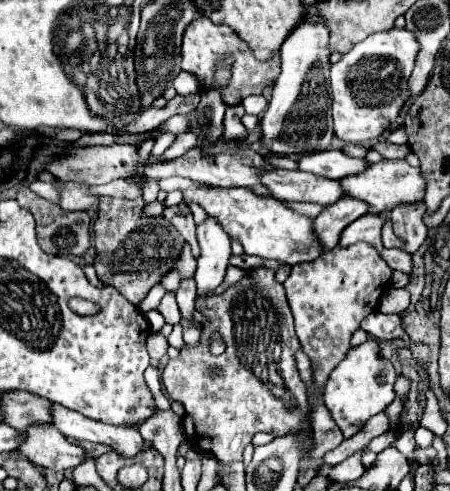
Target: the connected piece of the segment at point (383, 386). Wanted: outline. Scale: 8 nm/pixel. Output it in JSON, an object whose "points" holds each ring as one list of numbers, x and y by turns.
{"points":[[368,339,366,343,352,347,348,351,342,363,338,363,330,373,330,381,326,383,324,389,324,403,336,425,342,429,344,437,352,437,354,433,358,433,370,417,384,411,392,403,394,381,396,381,396,371,392,363,380,355,376,339]]}

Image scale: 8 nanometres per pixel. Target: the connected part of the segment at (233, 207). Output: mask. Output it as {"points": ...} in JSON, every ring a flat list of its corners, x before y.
{"points":[[170,177,160,179,158,187,166,193,182,191,184,201,198,203,212,219,216,219,232,241,244,247,246,255,258,255,266,259,278,259,286,265,296,265,304,261,314,261,320,257,320,243,312,229,312,219,294,213,284,207,278,199,270,195,256,195,246,187,204,187,202,183,192,183,192,179]]}

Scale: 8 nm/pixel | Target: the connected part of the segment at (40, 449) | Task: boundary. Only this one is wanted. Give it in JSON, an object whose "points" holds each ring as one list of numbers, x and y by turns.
{"points":[[32,423,22,435,24,439,18,445,18,453,46,469,64,471,76,467,86,457,84,449,60,435,52,423]]}

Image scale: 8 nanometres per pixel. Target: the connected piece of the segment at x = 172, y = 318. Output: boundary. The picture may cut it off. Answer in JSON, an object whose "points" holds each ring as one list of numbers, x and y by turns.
{"points":[[166,293,166,295,162,297,158,311,162,313,165,322,172,326,179,324,181,321,181,314,180,311,178,311,178,305,176,305,176,297,174,297,172,293]]}

